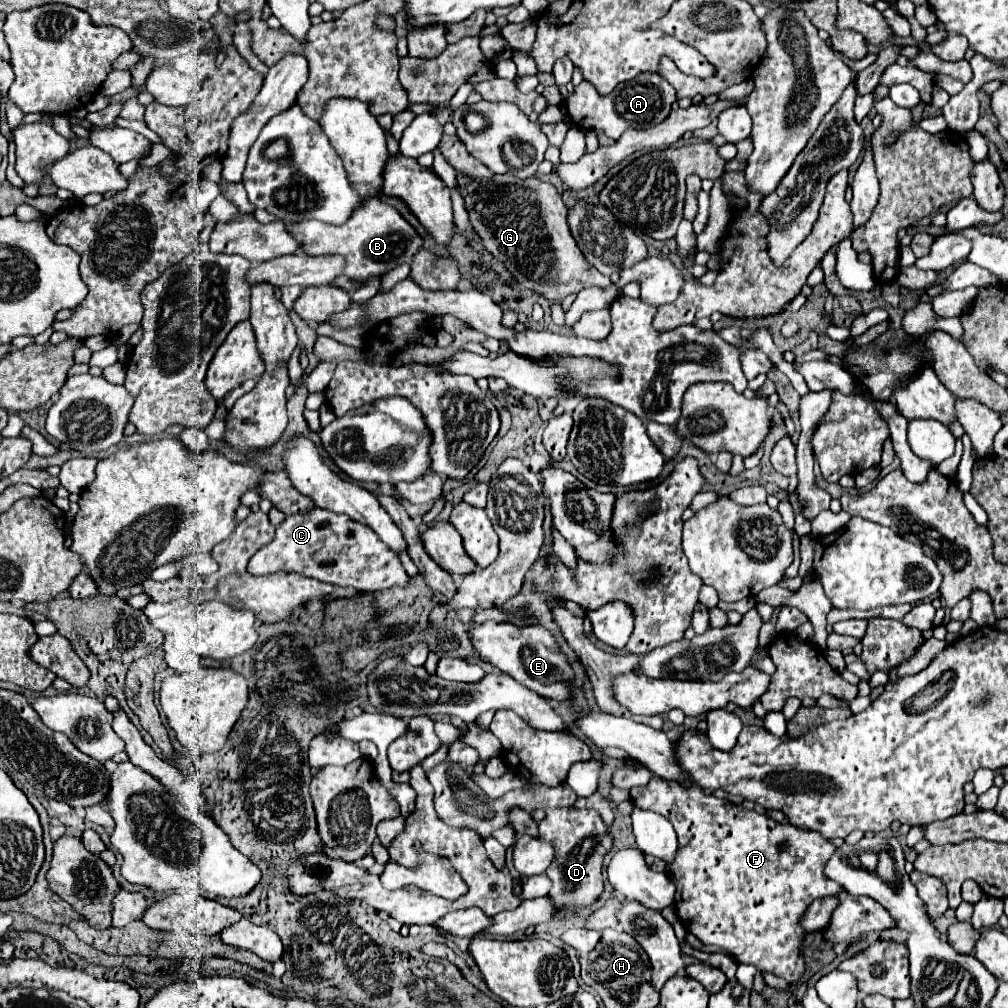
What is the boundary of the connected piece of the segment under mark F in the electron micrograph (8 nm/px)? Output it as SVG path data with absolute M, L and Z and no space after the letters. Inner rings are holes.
M652 777L650 785L636 787L630 793L636 807L664 815L676 829L678 851L668 867L668 877L676 885L676 915L682 925L704 945L730 951L738 963L750 963L788 983L798 981L806 969L800 953L804 939L800 917L816 897L840 893L840 885L828 881L822 873L824 861L828 861L836 847L816 831L800 829L790 823L782 825L768 815L744 809L728 799L706 795L700 787L684 789L682 785L672 785L672 781ZM780 845L788 845L788 849L782 851Z

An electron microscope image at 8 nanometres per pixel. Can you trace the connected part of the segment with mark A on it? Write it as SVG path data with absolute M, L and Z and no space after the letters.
M640 73L640 77L620 83L608 97L600 97L592 85L582 81L572 95L564 99L564 107L572 119L574 125L582 129L600 129L606 137L618 139L626 129L644 129L656 123L662 123L672 109L672 103L676 101L674 87L656 73Z

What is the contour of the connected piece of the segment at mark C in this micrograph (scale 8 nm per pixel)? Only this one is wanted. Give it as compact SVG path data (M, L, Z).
M316 507L308 513L286 517L284 523L276 527L274 541L248 561L248 573L252 575L276 571L296 571L324 583L356 589L360 593L384 591L394 585L404 587L410 579L398 555L388 549L388 545L384 545L380 537L368 529L368 525L360 525L350 517L328 513Z

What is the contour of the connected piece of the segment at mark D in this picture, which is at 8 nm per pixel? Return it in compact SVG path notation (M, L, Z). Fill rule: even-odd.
M548 809L546 819L538 825L540 837L552 843L556 855L552 865L546 869L552 887L546 897L556 905L558 919L572 919L586 907L590 907L604 891L602 865L606 853L612 849L612 837L598 811L570 809Z

